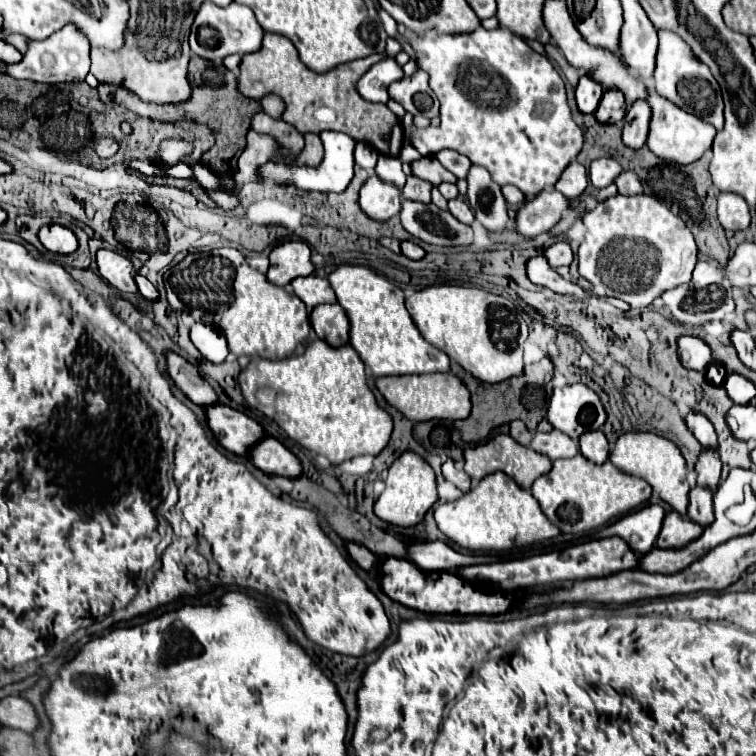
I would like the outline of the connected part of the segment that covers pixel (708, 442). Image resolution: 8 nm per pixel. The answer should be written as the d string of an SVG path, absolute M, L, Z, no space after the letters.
M689 412L685 416L685 422L687 422L687 428L695 434L695 438L703 444L703 448L717 450L717 434L715 434L715 428L713 428L713 424L703 414Z

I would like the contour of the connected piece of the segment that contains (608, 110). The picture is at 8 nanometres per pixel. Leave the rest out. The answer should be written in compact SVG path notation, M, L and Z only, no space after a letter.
M605 90L597 110L595 110L595 118L599 122L607 122L607 124L615 124L619 120L623 120L627 108L625 108L625 98L621 94L621 90Z

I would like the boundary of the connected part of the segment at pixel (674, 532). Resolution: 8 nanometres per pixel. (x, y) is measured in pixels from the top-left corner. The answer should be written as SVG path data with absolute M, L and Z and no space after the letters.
M669 512L663 520L663 528L661 534L655 542L655 546L659 548L667 548L667 550L675 550L675 548L683 548L687 546L693 538L699 538L703 532L703 528L695 522L691 522L687 516L681 516L679 512Z

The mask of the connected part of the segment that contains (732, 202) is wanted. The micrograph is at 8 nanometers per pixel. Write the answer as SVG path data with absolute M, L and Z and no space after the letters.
M721 194L719 196L719 204L717 204L717 216L719 222L725 230L745 230L751 222L751 214L749 214L749 206L747 202L739 196L739 194Z

